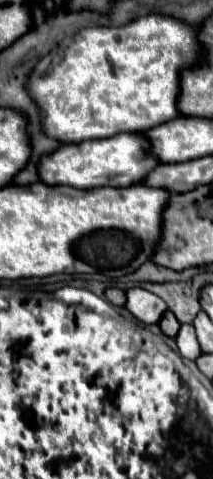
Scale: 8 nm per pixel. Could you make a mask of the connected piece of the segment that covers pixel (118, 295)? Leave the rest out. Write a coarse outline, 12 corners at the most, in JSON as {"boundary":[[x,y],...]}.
{"boundary":[[107,288],[105,298],[113,306],[125,306],[125,292]]}

